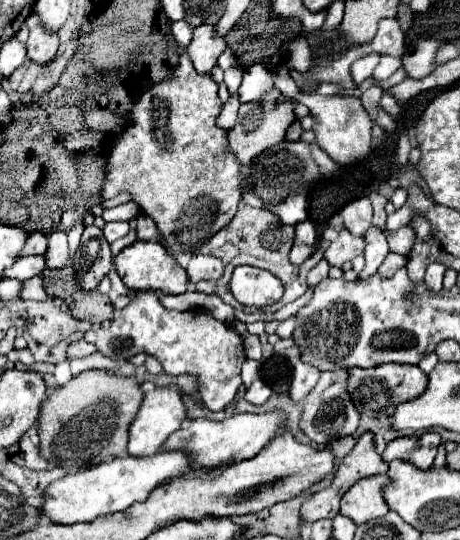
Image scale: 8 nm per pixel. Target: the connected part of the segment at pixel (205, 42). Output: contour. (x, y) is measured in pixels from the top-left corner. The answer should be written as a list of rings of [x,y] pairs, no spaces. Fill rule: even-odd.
[[[202,24],[194,28],[194,38],[190,46],[184,50],[190,60],[194,62],[194,68],[200,70],[200,74],[208,74],[212,66],[216,64],[218,56],[228,48],[226,38],[214,34],[214,26]]]

